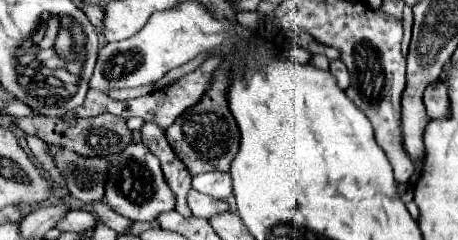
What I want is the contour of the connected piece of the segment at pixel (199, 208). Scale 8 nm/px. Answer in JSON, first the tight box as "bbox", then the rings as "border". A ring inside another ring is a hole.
{"bbox":[187,190,231,220],"border":[[[191,190],[191,194],[189,194],[187,200],[189,200],[189,208],[191,208],[191,212],[193,212],[195,218],[211,220],[217,214],[223,214],[223,212],[231,210],[231,206],[225,200],[215,200],[211,196],[203,196],[197,190]]]}

